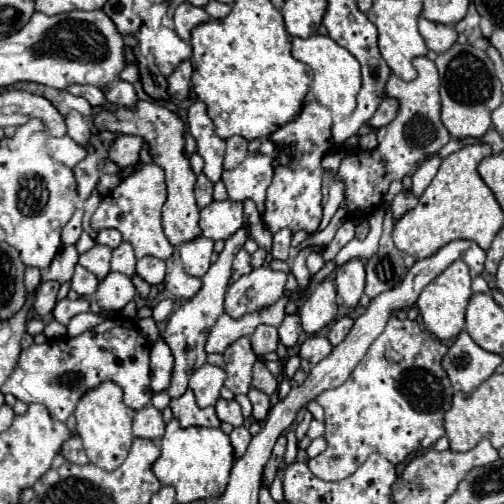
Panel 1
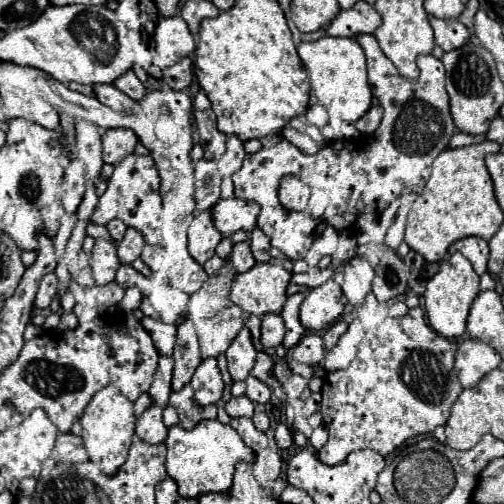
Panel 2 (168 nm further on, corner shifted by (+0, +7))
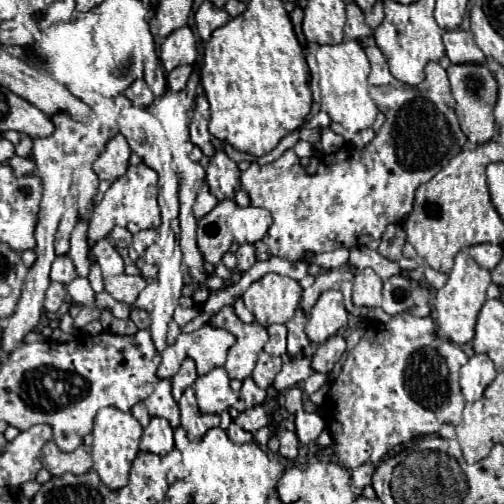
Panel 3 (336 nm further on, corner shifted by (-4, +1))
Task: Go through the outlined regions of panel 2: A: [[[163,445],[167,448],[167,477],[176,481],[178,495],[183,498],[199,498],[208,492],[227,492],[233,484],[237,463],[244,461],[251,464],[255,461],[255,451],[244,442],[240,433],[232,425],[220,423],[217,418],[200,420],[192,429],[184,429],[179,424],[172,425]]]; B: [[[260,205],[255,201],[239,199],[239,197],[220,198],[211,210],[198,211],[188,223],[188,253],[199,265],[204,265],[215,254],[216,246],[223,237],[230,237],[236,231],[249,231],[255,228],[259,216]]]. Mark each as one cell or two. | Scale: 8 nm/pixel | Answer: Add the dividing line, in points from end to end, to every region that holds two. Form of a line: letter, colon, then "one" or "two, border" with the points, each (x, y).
A: one
B: two, border (211, 210), (211, 222), (223, 236)

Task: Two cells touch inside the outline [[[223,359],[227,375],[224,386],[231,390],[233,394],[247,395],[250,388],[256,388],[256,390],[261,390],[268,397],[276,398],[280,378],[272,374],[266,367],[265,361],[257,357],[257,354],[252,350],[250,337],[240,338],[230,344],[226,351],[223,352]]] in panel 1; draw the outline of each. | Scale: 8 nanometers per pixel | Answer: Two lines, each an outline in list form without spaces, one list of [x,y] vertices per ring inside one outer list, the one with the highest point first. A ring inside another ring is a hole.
[[[250,337],[230,344],[223,352],[227,378],[224,386],[235,395],[247,395],[251,388],[253,367],[258,357],[252,350]]]
[[[258,358],[253,367],[251,388],[261,390],[268,397],[274,399],[277,395],[279,382],[280,378],[268,370],[265,361]]]

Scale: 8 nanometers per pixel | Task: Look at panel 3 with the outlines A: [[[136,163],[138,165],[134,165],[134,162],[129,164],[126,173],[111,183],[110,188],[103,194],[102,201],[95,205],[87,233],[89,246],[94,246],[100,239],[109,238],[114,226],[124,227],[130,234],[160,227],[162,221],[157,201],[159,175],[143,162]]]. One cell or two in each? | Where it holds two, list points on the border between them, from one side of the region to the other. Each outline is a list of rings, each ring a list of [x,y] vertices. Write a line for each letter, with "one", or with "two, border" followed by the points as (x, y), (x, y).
A: one

